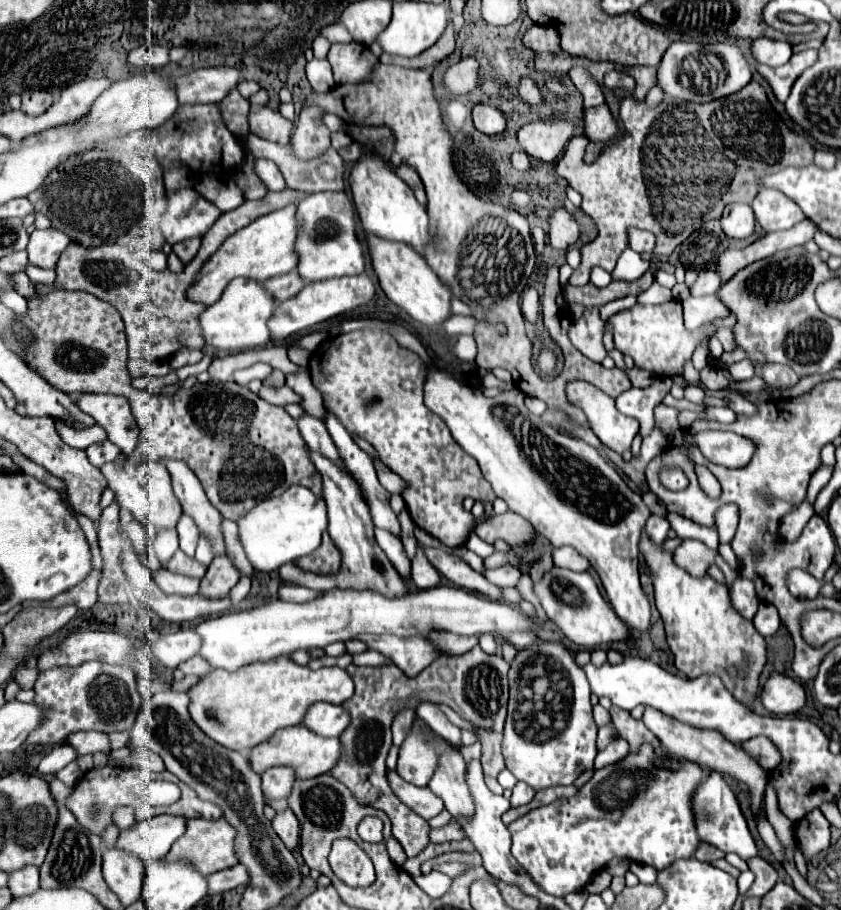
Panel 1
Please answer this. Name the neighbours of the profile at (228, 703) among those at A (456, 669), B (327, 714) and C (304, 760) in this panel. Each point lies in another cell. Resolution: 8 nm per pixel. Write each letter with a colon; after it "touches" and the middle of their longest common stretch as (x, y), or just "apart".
A: touches (353, 683)
B: touches (317, 702)
C: touches (273, 734)

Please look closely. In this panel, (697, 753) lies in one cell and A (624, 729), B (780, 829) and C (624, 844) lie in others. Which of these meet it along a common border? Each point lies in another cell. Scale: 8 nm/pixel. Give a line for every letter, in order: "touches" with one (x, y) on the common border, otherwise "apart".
A: touches (653, 735)
B: touches (764, 791)
C: touches (688, 759)

